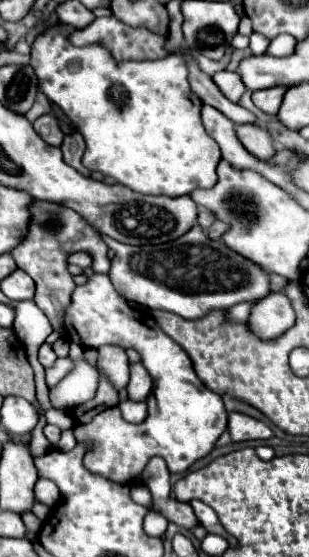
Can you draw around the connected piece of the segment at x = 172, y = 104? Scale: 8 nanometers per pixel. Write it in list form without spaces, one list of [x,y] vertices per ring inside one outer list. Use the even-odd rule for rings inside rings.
[[[58,25],[38,35],[32,45],[30,65],[38,75],[42,93],[64,111],[64,115],[74,123],[76,131],[84,137],[84,167],[98,171],[104,177],[112,177],[116,183],[144,195],[180,197],[192,193],[198,187],[212,187],[216,183],[220,149],[216,141],[212,141],[212,137],[208,137],[204,131],[200,121],[202,103],[190,91],[182,55],[172,53],[156,61],[126,61],[118,65],[104,47],[72,47],[68,43],[70,33],[72,27]]]

